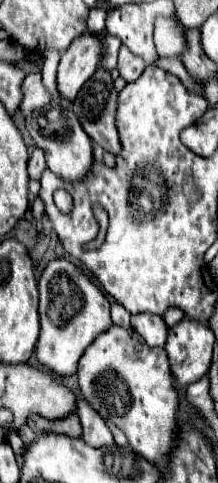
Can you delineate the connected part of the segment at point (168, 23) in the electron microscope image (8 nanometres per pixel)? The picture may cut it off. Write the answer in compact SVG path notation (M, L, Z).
M157 18L155 24L155 48L159 52L159 56L163 58L171 58L171 56L179 56L183 52L183 38L179 34L177 28L177 18Z

